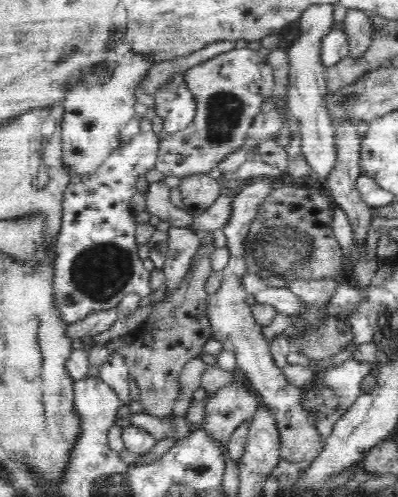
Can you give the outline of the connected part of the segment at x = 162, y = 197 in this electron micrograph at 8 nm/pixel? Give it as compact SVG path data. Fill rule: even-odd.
M163 181L149 184L150 194L146 205L141 210L132 211L135 214L142 213L151 216L151 218L159 218L161 222L169 224L170 228L185 228L190 221L190 214L171 203L170 189L165 186Z

